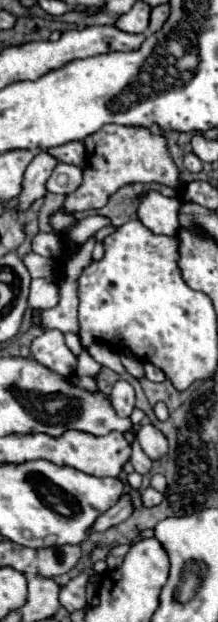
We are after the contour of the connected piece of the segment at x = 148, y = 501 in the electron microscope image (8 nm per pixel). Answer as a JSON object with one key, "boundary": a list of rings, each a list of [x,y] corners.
{"boundary":[[[147,488],[143,494],[141,494],[141,500],[143,500],[143,506],[157,506],[161,500],[163,500],[163,494],[153,490],[153,488]]]}

